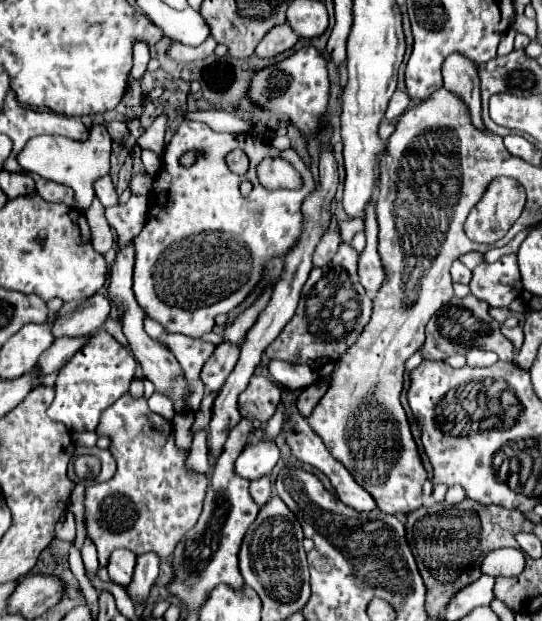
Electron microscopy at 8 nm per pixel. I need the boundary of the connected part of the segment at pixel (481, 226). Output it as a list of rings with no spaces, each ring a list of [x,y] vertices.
[[[495,178],[493,182],[489,182],[483,198],[469,212],[467,224],[465,224],[465,234],[473,242],[479,242],[479,244],[495,244],[517,222],[517,218],[523,212],[523,206],[525,206],[525,190],[523,190],[523,186],[513,178]]]

